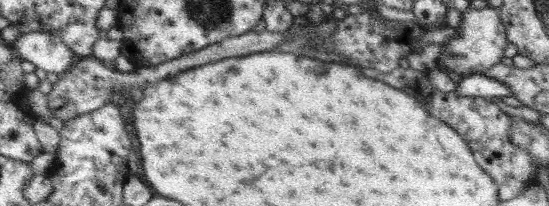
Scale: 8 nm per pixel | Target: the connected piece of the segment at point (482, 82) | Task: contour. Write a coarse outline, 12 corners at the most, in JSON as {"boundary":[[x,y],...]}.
{"boundary":[[478,73],[461,76],[457,96],[511,96],[502,82]]}

